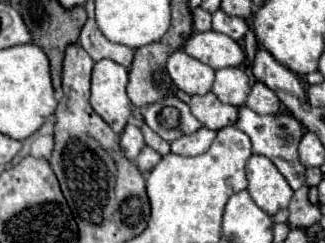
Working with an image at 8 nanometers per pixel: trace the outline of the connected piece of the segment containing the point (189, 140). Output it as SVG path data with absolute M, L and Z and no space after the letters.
M200 128L192 134L186 134L186 136L180 136L176 138L170 148L174 154L180 154L180 156L198 156L202 152L206 152L214 140L216 132L208 130L208 128Z

